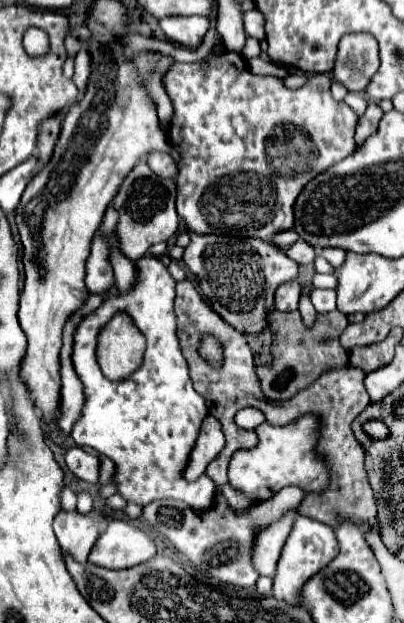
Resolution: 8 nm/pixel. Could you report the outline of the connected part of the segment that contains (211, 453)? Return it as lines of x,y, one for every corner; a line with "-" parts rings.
207,416
201,424
201,432
197,436
197,444
189,454
189,462
185,468
185,480
195,482
207,468
207,464
221,452
225,444
221,424
217,418

